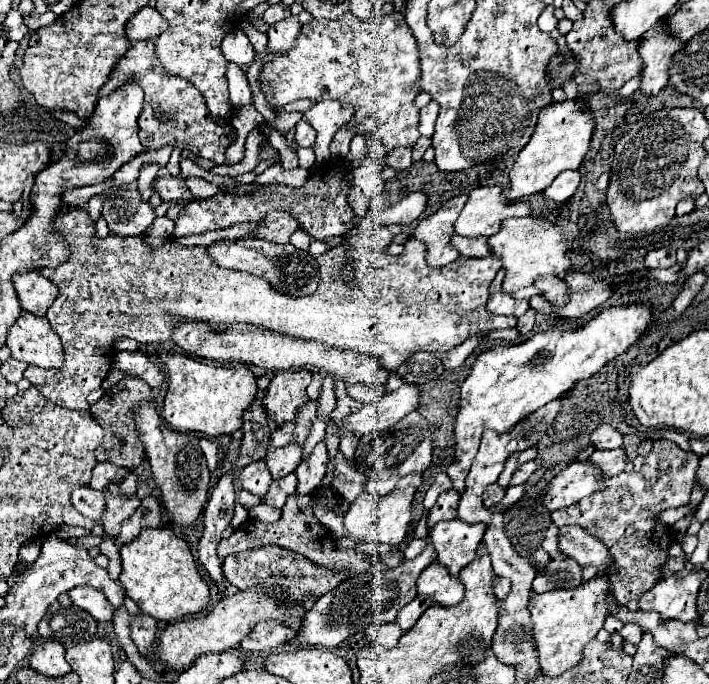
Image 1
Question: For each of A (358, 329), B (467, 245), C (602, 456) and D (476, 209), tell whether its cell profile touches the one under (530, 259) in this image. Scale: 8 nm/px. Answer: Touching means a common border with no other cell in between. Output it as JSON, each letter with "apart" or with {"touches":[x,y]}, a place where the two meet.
{"A":{"touches":[500,258]},"B":{"touches":[489,245]},"C":"apart","D":{"touches":[507,219]}}

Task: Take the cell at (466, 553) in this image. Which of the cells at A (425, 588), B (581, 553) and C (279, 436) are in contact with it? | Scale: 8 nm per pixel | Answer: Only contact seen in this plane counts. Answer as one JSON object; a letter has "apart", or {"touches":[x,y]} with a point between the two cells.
{"A":{"touches":[446,569]},"B":"apart","C":"apart"}

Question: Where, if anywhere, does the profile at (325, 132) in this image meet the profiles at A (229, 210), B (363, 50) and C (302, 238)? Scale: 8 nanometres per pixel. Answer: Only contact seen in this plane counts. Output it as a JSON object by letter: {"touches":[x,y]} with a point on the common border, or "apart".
{"A":{"touches":[318,166]},"B":{"touches":[340,101]},"C":"apart"}

